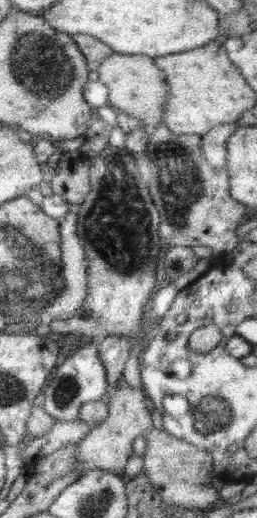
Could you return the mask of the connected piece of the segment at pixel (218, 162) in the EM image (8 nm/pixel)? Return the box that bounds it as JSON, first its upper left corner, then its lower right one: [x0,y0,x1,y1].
[200,124,237,168]

